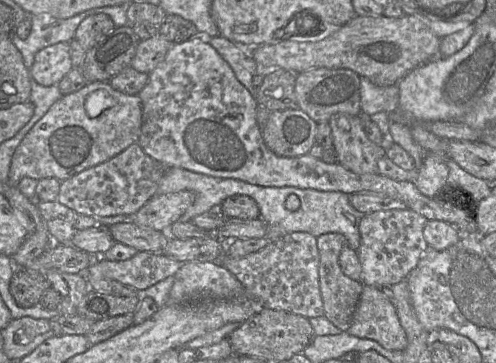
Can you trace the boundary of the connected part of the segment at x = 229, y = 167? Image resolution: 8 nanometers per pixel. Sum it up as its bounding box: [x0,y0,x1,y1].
[138,34,478,235]

